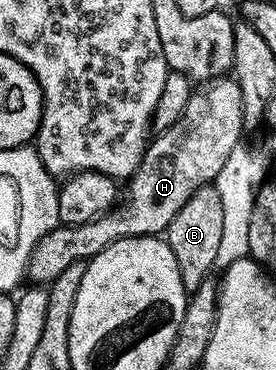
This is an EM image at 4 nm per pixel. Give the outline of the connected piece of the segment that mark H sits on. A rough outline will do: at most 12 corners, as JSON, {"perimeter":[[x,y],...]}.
{"perimeter":[[235,78],[197,86],[149,142],[128,200],[34,245],[47,285],[114,241],[167,232],[242,143]]}

